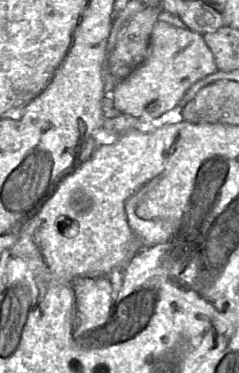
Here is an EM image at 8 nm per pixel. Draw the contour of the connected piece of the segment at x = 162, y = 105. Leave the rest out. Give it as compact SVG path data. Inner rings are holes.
M158 21L151 33L146 60L116 86L113 102L122 114L158 119L177 108L194 84L217 71L213 54L201 34Z

